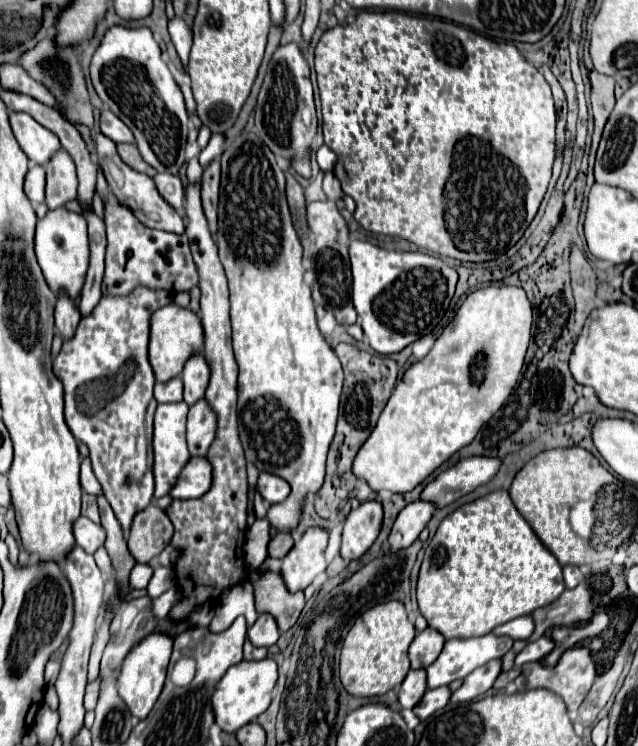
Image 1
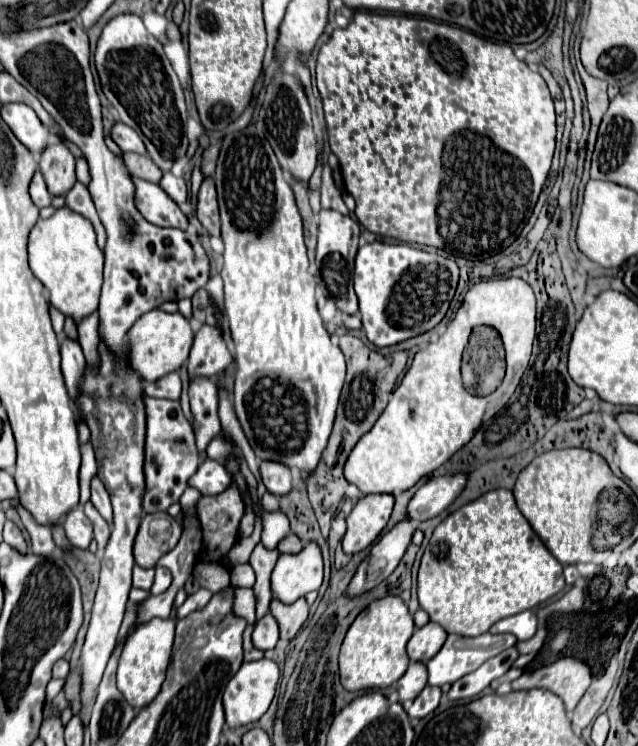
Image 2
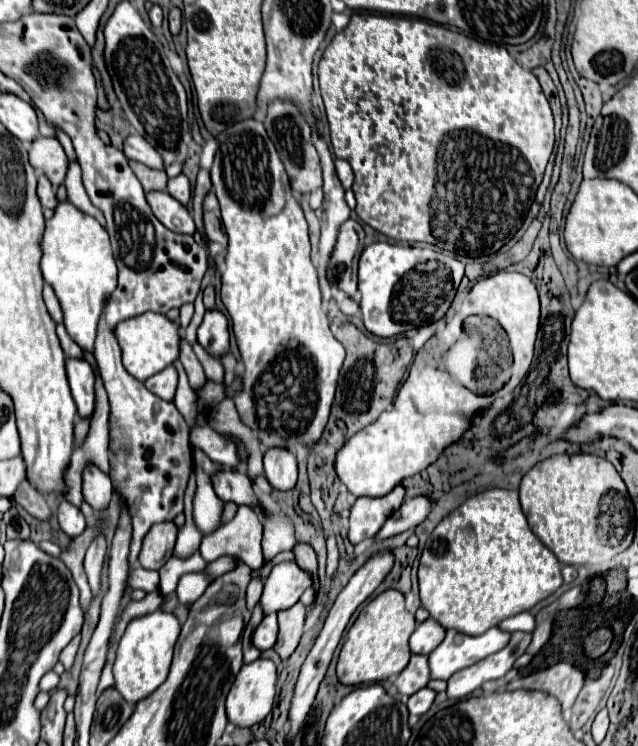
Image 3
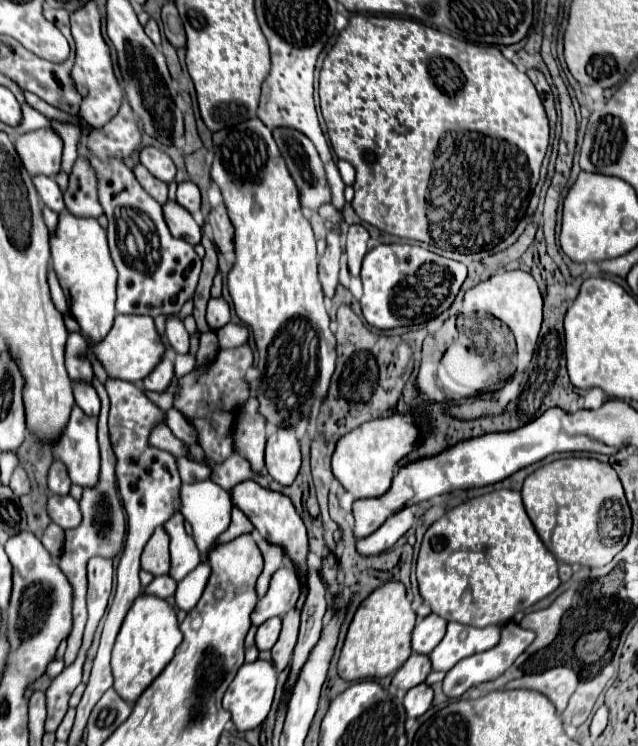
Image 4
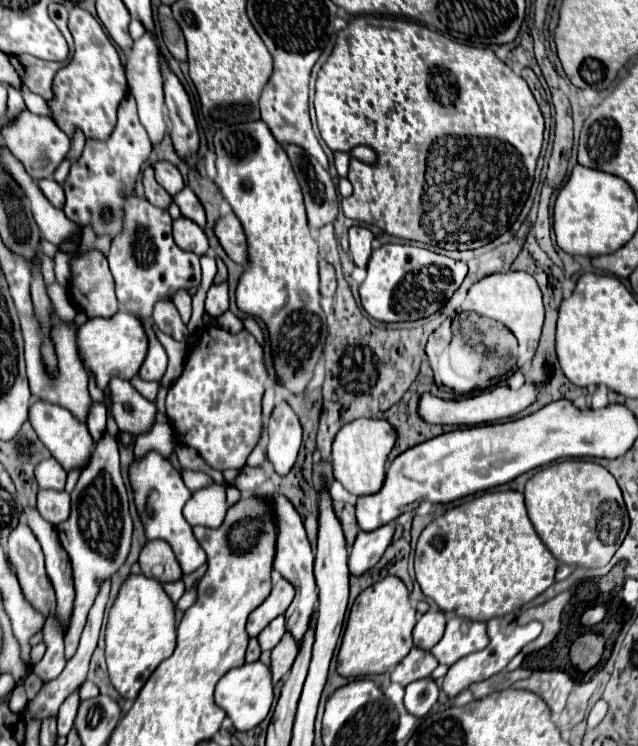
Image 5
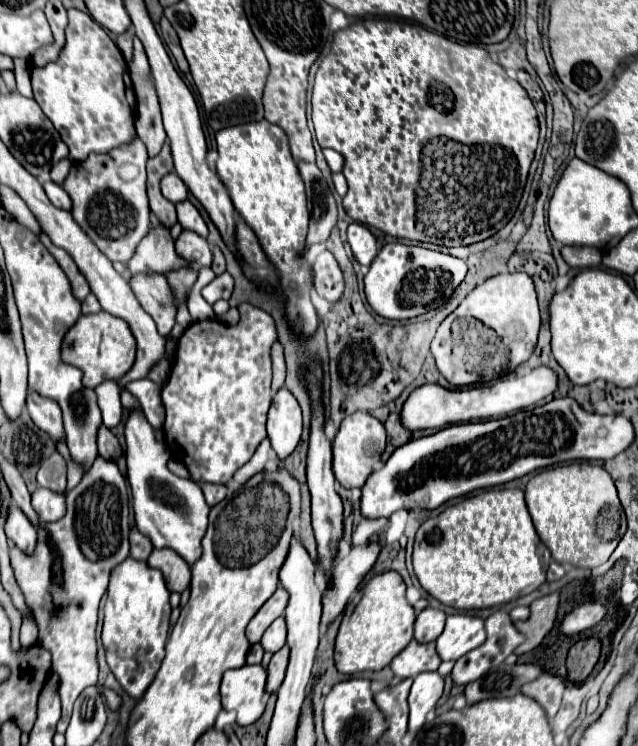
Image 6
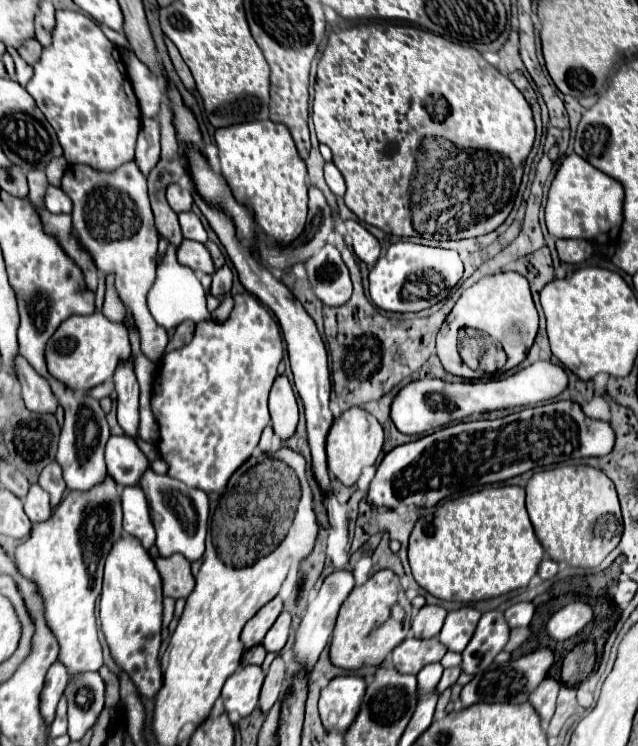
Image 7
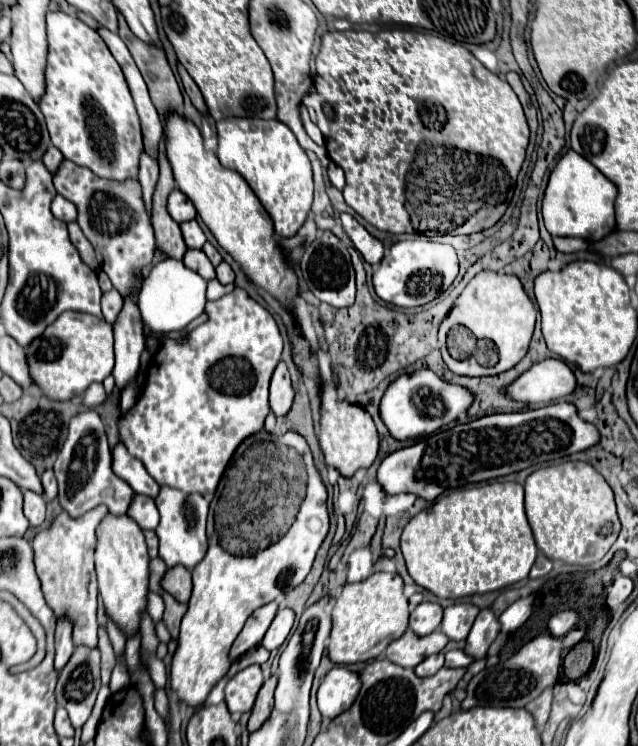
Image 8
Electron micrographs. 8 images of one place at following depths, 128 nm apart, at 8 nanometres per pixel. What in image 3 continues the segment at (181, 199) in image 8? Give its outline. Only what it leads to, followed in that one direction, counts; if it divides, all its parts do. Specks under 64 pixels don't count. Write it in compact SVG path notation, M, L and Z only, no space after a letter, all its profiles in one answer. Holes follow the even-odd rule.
M132 134L132 136L126 138L126 142L124 142L124 154L126 154L126 158L136 160L136 162L148 166L148 168L164 170L164 160L162 160L162 156L158 154L158 150L156 150L152 144L148 144L148 142L146 142L142 136L138 136L138 134Z

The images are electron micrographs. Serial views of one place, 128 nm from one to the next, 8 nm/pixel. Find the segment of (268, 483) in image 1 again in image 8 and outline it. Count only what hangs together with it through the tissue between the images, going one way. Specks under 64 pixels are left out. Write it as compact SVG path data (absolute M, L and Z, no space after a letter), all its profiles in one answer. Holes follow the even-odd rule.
M280 360L270 382L270 408L276 416L284 416L290 410L292 400L294 400L294 388L290 382L290 372L284 360Z

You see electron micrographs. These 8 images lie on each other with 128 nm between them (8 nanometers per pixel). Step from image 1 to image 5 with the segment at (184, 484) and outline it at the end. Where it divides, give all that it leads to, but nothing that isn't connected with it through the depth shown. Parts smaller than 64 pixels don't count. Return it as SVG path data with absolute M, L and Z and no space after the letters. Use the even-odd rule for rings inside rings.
M272 494L272 502L274 502L274 512L276 512L276 518L280 520L280 540L276 542L276 560L274 560L274 568L294 586L296 590L296 596L292 600L292 604L288 606L286 610L286 630L294 636L296 644L300 646L308 628L310 628L310 622L312 622L312 616L316 614L316 604L318 604L318 590L316 590L316 580L314 580L314 554L312 554L312 548L310 548L310 542L306 538L306 532L304 532L304 526L302 526L302 520L300 516L294 512L292 504L288 502L288 498L284 496L276 496Z

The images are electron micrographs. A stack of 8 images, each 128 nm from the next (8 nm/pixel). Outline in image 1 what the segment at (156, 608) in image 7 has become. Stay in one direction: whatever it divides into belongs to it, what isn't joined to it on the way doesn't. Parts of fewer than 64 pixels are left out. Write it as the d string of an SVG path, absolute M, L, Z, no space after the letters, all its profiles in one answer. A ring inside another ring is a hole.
M152 632L144 640L140 640L128 652L128 656L124 658L122 672L118 676L118 694L126 702L126 706L130 708L132 716L144 720L150 714L154 702L158 700L158 696L162 692L170 654L172 654L172 638L166 636L166 634L162 634L162 632Z

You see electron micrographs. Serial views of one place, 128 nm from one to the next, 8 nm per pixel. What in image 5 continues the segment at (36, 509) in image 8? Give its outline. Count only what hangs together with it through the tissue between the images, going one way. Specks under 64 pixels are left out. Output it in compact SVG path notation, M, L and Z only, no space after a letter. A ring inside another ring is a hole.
M38 490L36 508L44 520L58 526L70 514L70 496L68 492L58 490Z

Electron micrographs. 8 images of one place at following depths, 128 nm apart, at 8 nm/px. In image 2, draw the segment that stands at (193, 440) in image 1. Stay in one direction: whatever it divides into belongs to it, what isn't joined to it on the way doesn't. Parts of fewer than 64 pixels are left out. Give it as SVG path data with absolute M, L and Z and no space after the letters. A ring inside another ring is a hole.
M196 376L188 384L188 396L190 396L190 408L196 420L196 446L198 450L206 450L206 444L218 436L220 420L218 420L218 394L216 394L216 382L214 378Z

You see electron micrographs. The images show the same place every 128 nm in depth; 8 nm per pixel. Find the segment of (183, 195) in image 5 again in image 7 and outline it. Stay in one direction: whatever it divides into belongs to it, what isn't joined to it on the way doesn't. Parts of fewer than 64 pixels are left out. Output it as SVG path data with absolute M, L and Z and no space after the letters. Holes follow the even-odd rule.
M182 212L182 214L178 214L178 218L180 218L180 228L182 228L184 238L196 240L202 244L208 242L208 234L206 234L200 218L194 212Z

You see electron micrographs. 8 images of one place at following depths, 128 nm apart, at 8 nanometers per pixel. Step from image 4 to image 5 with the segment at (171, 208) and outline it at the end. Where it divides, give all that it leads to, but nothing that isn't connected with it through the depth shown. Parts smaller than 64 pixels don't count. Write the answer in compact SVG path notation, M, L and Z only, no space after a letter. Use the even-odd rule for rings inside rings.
M178 218L174 220L174 242L188 252L194 252L198 256L204 256L208 252L208 240L206 234L198 224L192 224L188 218Z

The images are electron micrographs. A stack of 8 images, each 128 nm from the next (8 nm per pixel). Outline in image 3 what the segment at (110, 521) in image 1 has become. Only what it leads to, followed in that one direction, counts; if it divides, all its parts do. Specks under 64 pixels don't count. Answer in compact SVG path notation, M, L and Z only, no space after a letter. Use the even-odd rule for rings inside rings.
M88 462L82 472L82 494L96 512L104 512L112 498L112 482L108 480L108 474L92 462Z

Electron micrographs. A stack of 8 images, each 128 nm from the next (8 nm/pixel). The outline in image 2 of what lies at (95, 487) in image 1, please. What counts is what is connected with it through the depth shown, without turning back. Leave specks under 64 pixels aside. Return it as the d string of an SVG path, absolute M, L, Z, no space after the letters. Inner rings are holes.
M88 440L86 444L82 444L80 452L82 452L82 466L80 466L80 506L84 506L90 500L90 480L92 480L92 476L98 470L98 462L96 462L92 440Z

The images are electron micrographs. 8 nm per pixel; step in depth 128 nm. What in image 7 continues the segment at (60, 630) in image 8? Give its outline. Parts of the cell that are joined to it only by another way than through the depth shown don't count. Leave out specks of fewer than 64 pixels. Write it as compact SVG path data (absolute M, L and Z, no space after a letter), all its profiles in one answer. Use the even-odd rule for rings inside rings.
M56 660L46 676L46 686L42 690L42 716L44 720L50 724L54 720L54 712L56 712L56 704L64 692L64 684L68 680L68 672L66 666L60 664L60 660Z

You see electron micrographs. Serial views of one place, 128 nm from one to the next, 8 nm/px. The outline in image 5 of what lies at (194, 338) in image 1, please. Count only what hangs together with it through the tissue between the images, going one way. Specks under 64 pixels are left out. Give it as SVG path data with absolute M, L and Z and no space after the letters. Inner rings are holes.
M116 312L112 318L90 318L78 328L76 342L84 368L94 374L96 386L100 390L104 390L112 378L130 380L132 376L136 376L148 348L140 320L128 312Z

